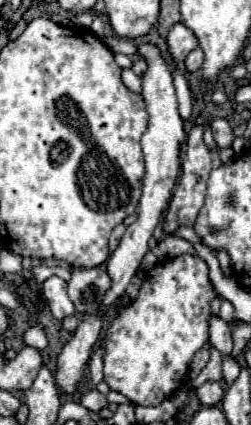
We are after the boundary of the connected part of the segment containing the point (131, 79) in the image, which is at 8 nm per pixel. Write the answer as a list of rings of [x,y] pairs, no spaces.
[[[123,70],[123,84],[131,90],[131,92],[135,92],[135,94],[141,94],[141,78],[133,72],[133,70]]]

